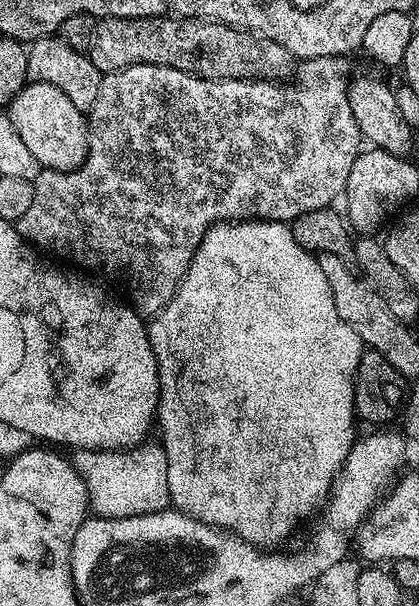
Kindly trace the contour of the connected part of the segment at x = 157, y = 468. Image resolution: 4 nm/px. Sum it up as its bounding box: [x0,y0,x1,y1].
[76,441,170,519]

